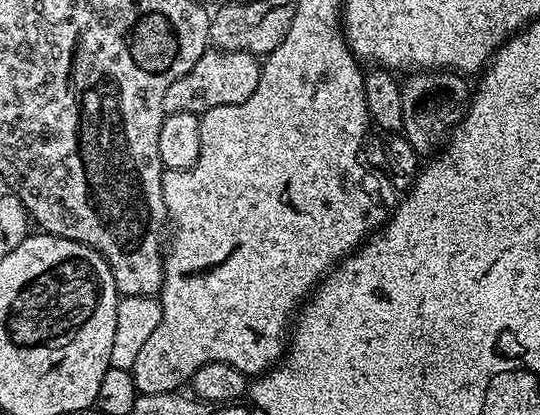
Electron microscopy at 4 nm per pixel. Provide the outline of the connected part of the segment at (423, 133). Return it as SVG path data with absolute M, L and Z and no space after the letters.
M413 71L408 74L401 85L403 123L401 133L406 137L408 148L418 155L433 155L444 146L448 136L455 126L465 118L471 104L471 85L464 76L452 71Z

